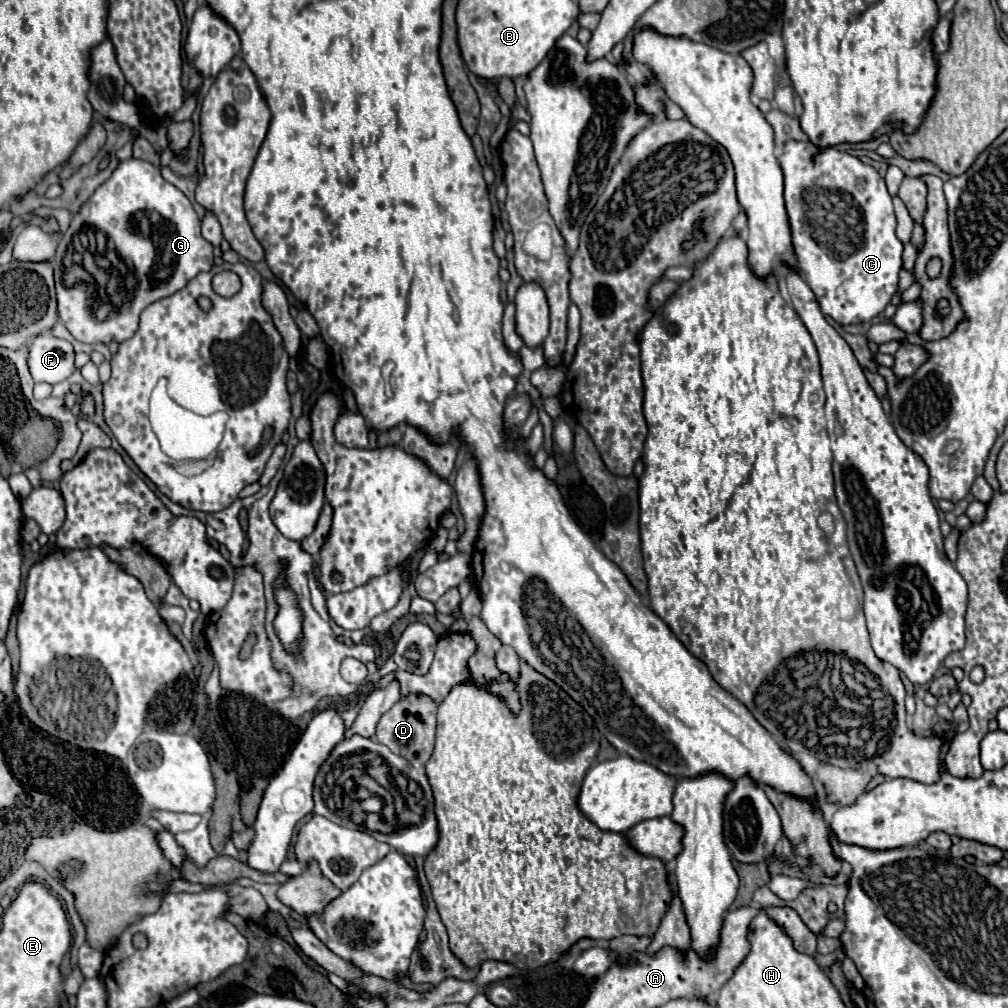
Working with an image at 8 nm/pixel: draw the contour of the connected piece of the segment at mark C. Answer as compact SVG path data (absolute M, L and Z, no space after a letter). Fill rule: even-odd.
M789 140L779 156L779 164L783 170L783 198L787 208L787 218L791 226L791 244L797 256L797 266L803 272L803 278L811 284L823 314L831 316L839 324L861 324L879 316L885 306L891 302L897 292L899 270L901 270L901 254L903 242L895 234L897 218L893 212L891 194L887 192L885 180L879 172L863 164L859 158L841 152L837 148L817 148L811 142ZM823 190L825 200L805 200L809 192Z

